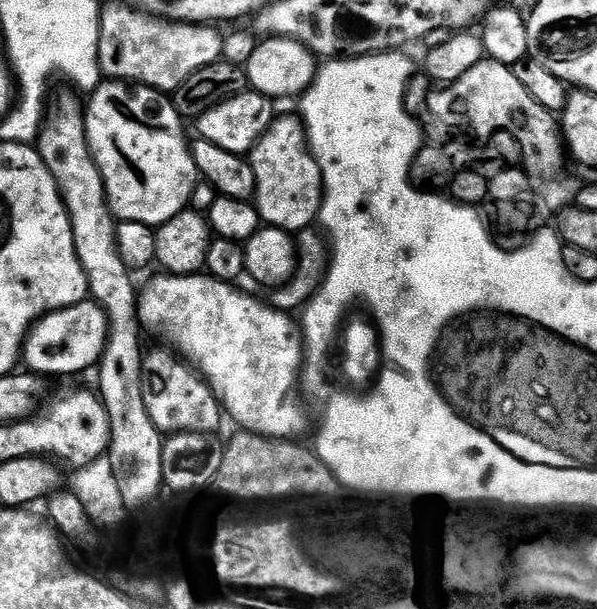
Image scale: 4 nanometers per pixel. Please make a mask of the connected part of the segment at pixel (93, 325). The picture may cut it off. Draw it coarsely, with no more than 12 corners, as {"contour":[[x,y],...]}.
{"contour":[[91,300],[41,318],[24,339],[31,373],[99,363],[108,317]]}

